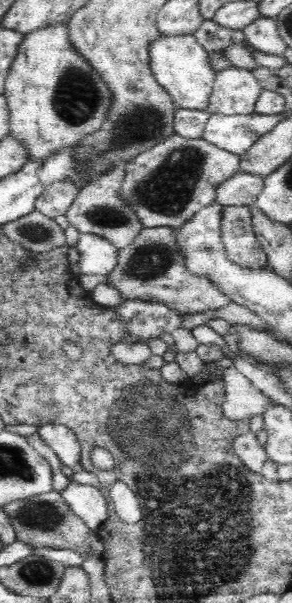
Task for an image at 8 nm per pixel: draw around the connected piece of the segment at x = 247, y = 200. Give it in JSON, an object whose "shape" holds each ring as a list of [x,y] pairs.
{"shape":[[[239,171],[218,187],[216,202],[225,206],[251,206],[264,192],[265,176]]]}

